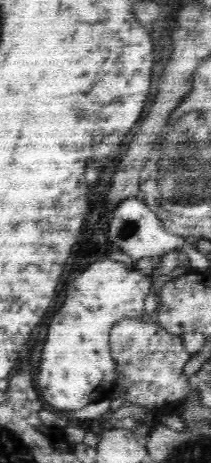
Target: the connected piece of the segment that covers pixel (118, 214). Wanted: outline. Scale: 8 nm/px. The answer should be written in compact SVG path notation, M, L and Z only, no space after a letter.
M140 196L129 197L119 203L111 213L109 220L108 238L114 246L123 253L127 253L134 260L143 259L143 257L163 257L169 251L183 249L193 259L193 247L185 240L184 237L168 233L159 217L149 209L149 206L141 199Z

